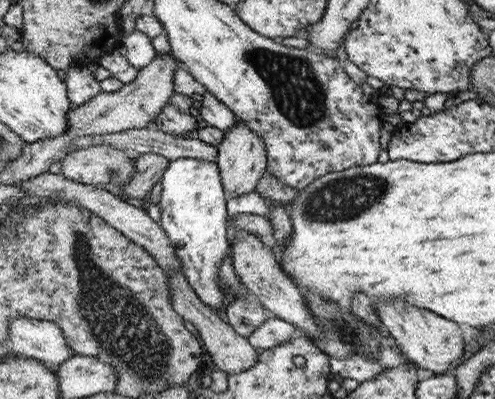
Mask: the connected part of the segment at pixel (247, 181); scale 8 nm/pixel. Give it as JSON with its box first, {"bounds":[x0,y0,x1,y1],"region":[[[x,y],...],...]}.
{"bounds":[216,121,269,196],"region":[[[237,121],[234,128],[224,134],[223,141],[217,146],[216,164],[222,171],[222,184],[225,186],[225,190],[227,193],[234,193],[235,196],[255,191],[259,180],[267,173],[266,169],[269,167],[269,155],[266,153],[263,138],[241,121]]]}

